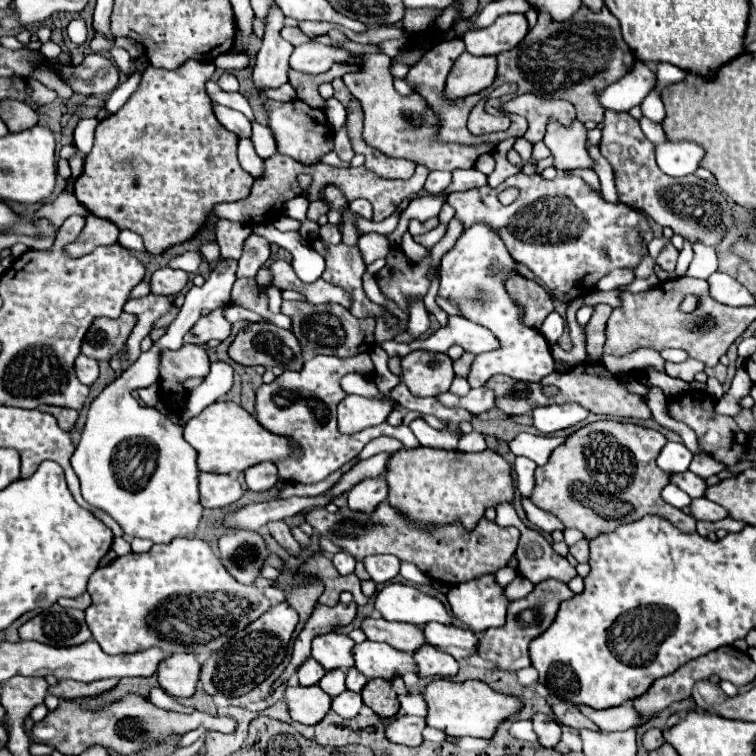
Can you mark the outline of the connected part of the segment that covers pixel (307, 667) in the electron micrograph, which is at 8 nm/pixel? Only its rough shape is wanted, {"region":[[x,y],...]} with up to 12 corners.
{"region":[[314,658],[298,668],[300,686],[318,684],[326,670]]}

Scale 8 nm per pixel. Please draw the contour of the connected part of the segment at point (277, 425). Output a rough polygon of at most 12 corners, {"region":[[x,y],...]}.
{"region":[[368,354],[316,356],[256,392],[258,422],[300,452],[284,482],[316,484],[378,436],[416,448],[408,426],[338,432],[340,378]]}

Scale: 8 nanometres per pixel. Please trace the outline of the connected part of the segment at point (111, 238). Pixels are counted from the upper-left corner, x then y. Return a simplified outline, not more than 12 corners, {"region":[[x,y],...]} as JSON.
{"region":[[90,214],[84,230],[66,250],[82,256],[114,244],[120,230]]}

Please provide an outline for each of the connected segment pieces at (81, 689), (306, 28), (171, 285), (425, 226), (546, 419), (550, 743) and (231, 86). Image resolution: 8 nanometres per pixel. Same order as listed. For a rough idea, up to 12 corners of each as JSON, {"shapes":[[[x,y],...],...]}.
{"shapes":[[[118,678],[96,682],[58,680],[48,692],[64,700],[100,696],[118,684]],[[300,22],[300,30],[310,38],[328,34],[334,24]],[[174,268],[152,274],[152,294],[176,296],[190,274]],[[438,218],[426,222],[410,220],[410,234],[426,234],[440,224]],[[576,402],[534,410],[534,426],[549,435],[572,428],[590,412]],[[534,714],[534,732],[542,746],[560,742],[560,724]],[[224,72],[218,86],[224,92],[236,92],[238,80],[234,74]]]}

